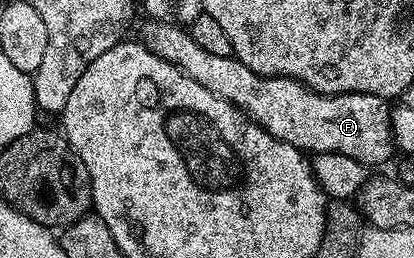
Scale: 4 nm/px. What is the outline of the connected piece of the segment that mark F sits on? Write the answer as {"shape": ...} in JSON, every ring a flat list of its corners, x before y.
{"shape":[[162,20,157,24,151,25,154,27,147,32,146,38,144,37,144,45,147,46,156,56,168,60,173,66,177,66,178,69,183,70,188,77,192,80,196,80,196,84,204,84,204,88,208,88,208,92,216,92,216,96,220,96,224,100,231,102,237,110,241,110,242,113,247,114,247,116,249,116,257,126,263,126,263,128,272,136,276,136,280,140,292,144,298,150,303,152,311,152,310,150,314,150,313,153,315,155,336,152,340,156,352,156,356,161,363,163,370,168,380,165,381,162,388,161,390,153,395,153,396,147,394,145,394,133,390,131,390,116,392,110,388,105,387,99,377,98,374,94,317,94,314,90,310,90,307,86,303,86,302,83,292,80,291,78,273,78,272,76,257,74,256,72,252,72,252,68,248,68,238,58,233,56,229,58,225,58,224,56,212,56,212,52,204,52,204,48,200,48,200,46,192,40,189,29,183,28,181,25,175,24,173,21,171,22,172,23,170,23,170,20]]}

